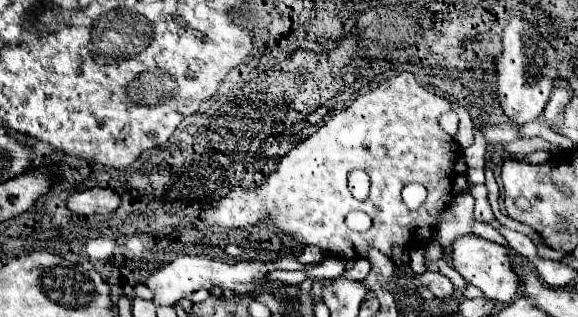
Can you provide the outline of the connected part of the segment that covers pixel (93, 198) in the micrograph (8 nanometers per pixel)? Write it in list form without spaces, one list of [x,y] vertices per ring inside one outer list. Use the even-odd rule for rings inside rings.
[[[91,188],[69,198],[67,208],[77,214],[109,214],[119,208],[121,196],[109,188]]]

